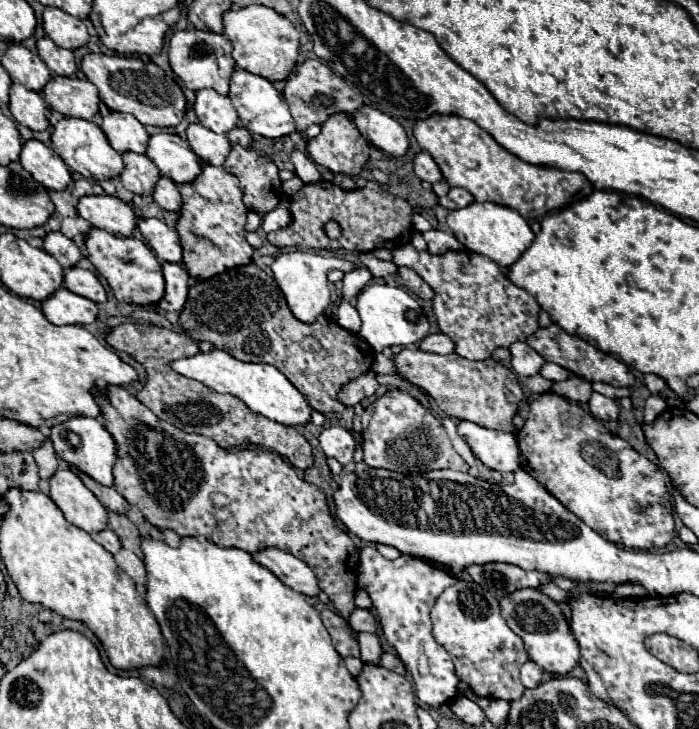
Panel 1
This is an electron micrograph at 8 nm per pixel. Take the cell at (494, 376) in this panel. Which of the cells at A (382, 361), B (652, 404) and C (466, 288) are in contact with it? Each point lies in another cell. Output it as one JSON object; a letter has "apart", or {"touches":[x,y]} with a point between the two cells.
{"A":{"touches":[397,368]},"B":"apart","C":{"touches":[471,359]}}

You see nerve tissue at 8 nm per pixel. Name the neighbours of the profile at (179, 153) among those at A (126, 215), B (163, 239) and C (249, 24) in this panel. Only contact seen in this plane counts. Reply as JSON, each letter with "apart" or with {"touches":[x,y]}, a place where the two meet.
{"A":"apart","B":"apart","C":"apart"}

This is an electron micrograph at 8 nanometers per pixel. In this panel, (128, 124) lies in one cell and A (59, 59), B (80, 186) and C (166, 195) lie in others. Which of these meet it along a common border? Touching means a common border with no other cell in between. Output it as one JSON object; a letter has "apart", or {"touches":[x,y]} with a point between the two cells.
{"A":"apart","B":"apart","C":"apart"}

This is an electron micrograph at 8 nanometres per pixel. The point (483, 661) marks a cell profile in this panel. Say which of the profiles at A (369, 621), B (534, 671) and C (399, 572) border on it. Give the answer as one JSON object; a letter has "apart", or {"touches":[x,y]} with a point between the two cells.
{"A":"apart","B":{"touches":[519,674]},"C":{"touches":[436,640]}}

